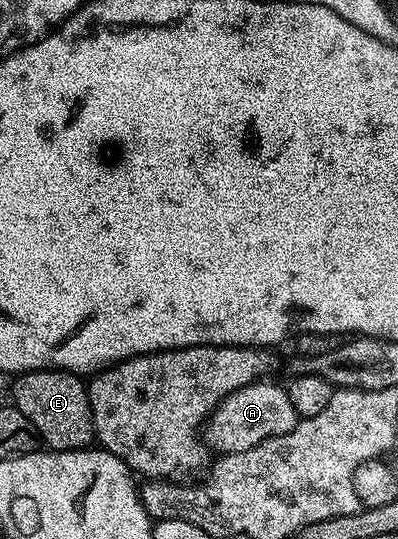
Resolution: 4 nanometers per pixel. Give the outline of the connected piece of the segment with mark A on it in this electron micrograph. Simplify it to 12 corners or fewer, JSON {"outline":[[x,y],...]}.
{"outline":[[284,384],[227,395],[203,426],[214,454],[287,435],[299,420]]}

